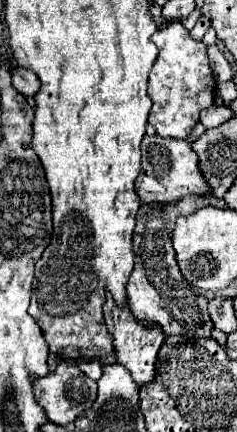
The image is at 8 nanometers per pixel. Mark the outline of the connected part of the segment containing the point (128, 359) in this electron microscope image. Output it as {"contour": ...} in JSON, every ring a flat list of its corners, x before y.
{"contour":[[108,293,108,299,104,303,104,321,106,321,108,331,114,337,116,363,124,365,132,373,132,379,134,379,134,383,138,387,144,387,144,385,152,383,154,375,156,375,156,355,158,355,158,349,160,349,160,345,164,341,160,329,142,329,142,325,138,325,134,321,134,317,130,317,128,307,116,307,110,293]]}

